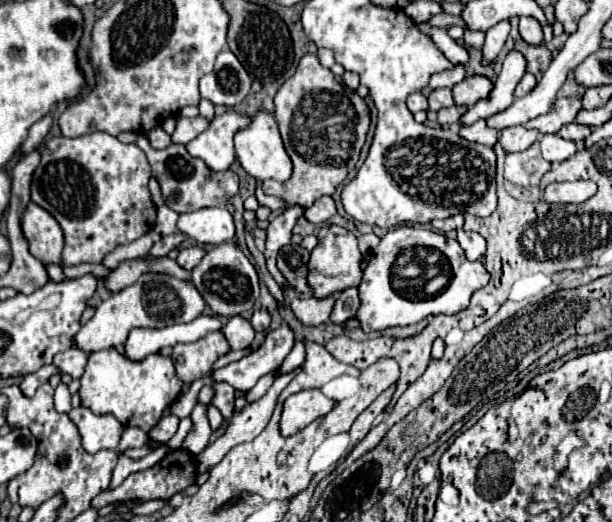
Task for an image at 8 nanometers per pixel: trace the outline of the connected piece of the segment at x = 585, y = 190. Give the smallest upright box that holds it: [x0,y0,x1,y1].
[546,181,596,203]

